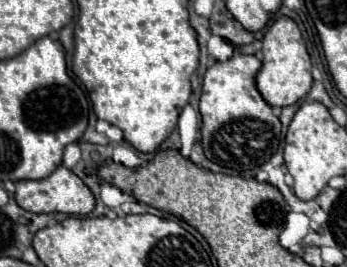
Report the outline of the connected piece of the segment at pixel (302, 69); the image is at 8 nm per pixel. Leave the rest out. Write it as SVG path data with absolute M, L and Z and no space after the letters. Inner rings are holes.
M279 17L265 31L265 37L261 43L263 43L263 47L261 47L263 67L255 75L255 83L257 83L261 97L271 107L285 107L285 105L297 103L301 97L305 97L309 93L311 83L313 83L311 59L309 59L309 53L305 49L305 41L301 37L299 27L289 17Z

